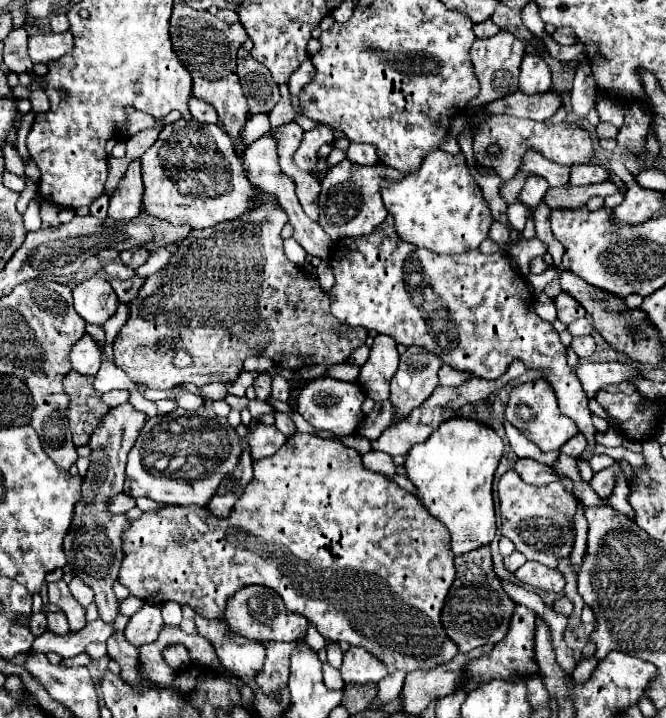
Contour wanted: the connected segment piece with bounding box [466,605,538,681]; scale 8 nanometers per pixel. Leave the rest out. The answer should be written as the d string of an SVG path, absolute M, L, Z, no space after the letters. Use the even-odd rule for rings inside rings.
M518 605L514 615L512 615L512 623L510 623L510 631L508 635L496 643L492 655L488 657L480 657L478 661L472 661L468 665L468 677L470 679L514 679L516 675L532 675L534 671L538 671L538 665L534 661L534 625L536 625L536 613L524 605Z

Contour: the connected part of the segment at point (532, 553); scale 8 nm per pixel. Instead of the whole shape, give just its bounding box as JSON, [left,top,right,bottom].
[498,469,576,569]

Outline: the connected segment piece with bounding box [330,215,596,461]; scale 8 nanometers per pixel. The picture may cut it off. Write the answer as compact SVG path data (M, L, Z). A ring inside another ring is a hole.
M390 215L384 219L384 223L380 223L380 227L374 227L368 235L340 239L330 259L330 267L336 279L334 287L330 289L332 315L344 325L360 325L368 331L374 329L378 333L390 335L396 339L396 343L402 343L406 347L426 347L428 351L440 355L446 365L456 367L460 371L472 371L476 377L482 379L498 379L506 373L510 361L516 357L520 357L528 369L542 369L544 377L552 383L552 389L556 391L560 411L572 417L580 433L586 437L588 447L584 449L582 459L590 461L596 447L596 427L592 425L588 399L582 391L578 377L566 365L566 347L560 343L558 331L536 315L534 297L528 291L522 275L512 269L510 259L504 253L484 255L480 249L468 251L468 255L452 257L436 253L426 253L426 257L416 255L424 253L418 251L418 247L412 247L412 243L404 243L404 239L396 235Z

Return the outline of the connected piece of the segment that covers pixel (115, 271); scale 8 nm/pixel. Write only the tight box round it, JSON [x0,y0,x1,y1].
[106,261,134,279]

